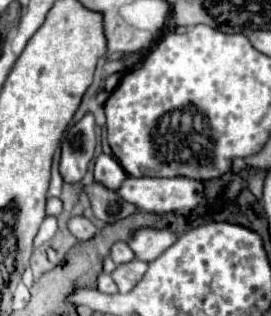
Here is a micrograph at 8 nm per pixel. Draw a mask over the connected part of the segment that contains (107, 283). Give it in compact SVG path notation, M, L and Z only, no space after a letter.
M101 274L97 280L97 290L105 292L105 294L115 294L117 292L117 284L113 282L113 278L109 274Z

